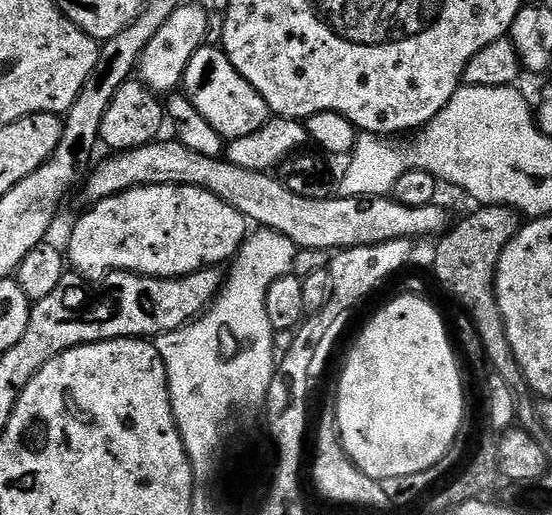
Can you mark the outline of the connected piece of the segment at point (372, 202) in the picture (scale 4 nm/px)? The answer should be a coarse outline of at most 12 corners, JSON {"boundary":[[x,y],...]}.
{"boundary":[[179,141],[110,157],[91,200],[199,187],[295,248],[438,237],[439,205],[300,197]]}

